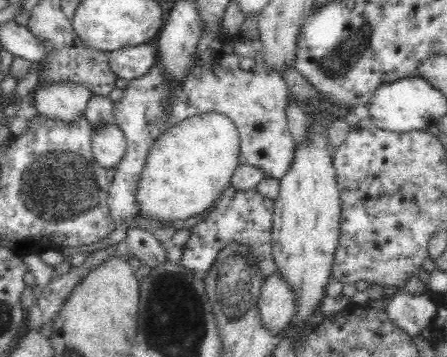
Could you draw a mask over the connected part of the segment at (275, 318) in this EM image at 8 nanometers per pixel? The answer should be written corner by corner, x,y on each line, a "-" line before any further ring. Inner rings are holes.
277,270
264,280
259,296
259,311
263,325
275,336
291,323
291,318
297,312
295,289

